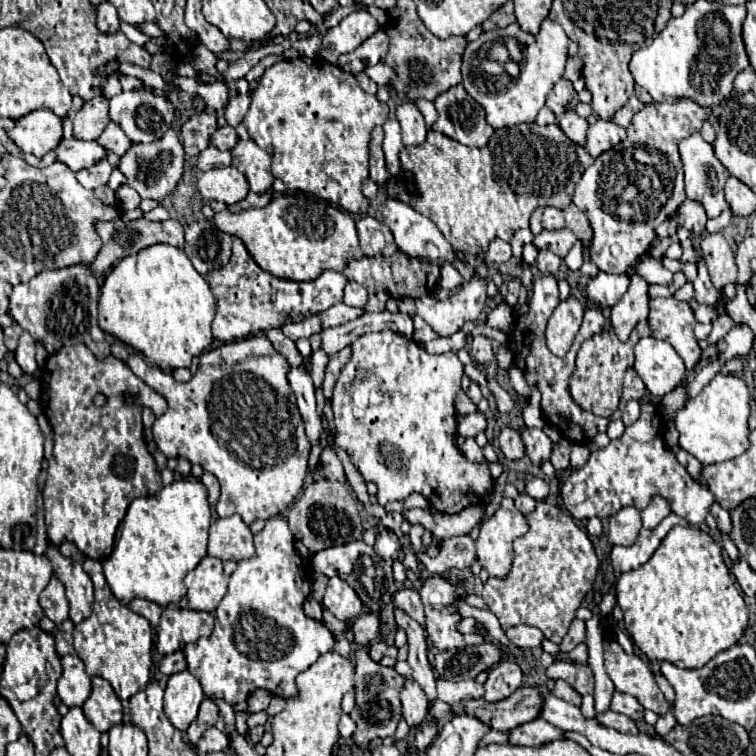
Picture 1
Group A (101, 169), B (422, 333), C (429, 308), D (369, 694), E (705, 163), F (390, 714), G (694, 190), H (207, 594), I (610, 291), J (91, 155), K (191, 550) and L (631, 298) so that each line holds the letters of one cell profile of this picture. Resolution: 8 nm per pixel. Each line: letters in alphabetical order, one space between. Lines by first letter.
A
B
C
D F
E G
H
I
J
K
L

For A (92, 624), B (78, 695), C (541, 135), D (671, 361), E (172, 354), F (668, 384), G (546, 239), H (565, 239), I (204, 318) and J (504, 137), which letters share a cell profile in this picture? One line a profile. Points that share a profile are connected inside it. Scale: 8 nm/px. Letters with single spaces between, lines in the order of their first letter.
A
B
C J
D F
E I
G H

